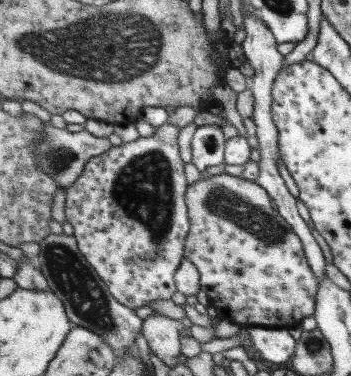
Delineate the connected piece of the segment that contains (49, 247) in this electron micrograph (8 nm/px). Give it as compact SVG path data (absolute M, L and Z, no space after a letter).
M51 233L39 244L40 252L37 260L41 271L49 281L49 286L58 299L66 305L69 321L74 326L84 327L90 332L98 333L112 349L116 357L128 355L135 347L138 335L143 333L143 321L133 309L120 303L101 275L90 265L81 253L75 235Z

